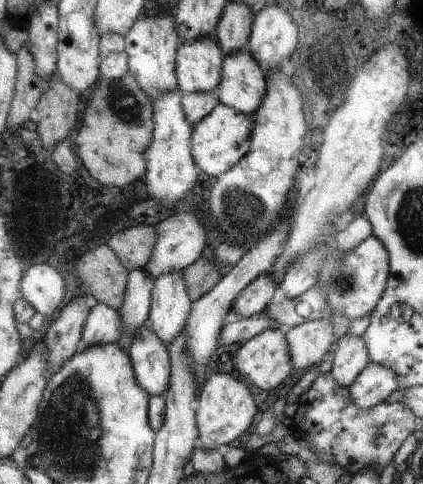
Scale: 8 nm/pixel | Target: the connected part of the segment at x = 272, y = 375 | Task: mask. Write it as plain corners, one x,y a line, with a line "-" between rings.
266,329
266,332
261,332
252,340
245,342
232,359
231,367
237,369
240,376
246,376
251,384
262,390
278,388
284,380
290,378
295,372
295,364
291,357
291,348
287,341
285,329

